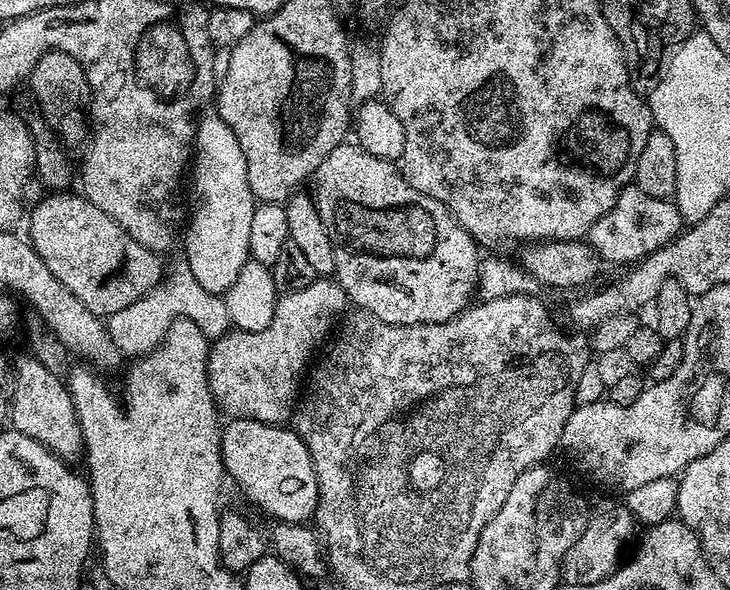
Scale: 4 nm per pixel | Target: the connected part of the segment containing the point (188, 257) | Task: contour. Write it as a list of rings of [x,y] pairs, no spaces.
[[[219,114],[207,115],[201,115],[196,125],[194,163],[190,168],[190,184],[192,180],[196,197],[192,200],[192,217],[186,220],[188,233],[182,236],[183,259],[202,290],[225,294],[250,259],[250,222],[254,222],[258,201],[250,190],[246,154],[242,154],[234,130]]]

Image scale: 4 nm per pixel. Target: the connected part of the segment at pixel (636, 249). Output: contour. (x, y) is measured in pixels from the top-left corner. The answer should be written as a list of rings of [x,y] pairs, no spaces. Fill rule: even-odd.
[[[629,186],[620,191],[612,209],[594,222],[586,240],[605,265],[632,266],[676,239],[681,231],[680,211],[671,199],[650,198],[641,188]]]

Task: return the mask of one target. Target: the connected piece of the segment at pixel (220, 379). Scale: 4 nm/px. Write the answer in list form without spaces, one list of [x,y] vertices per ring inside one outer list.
[[[318,278],[302,290],[283,293],[276,301],[276,309],[270,324],[264,330],[257,332],[229,330],[223,336],[215,337],[208,349],[208,381],[216,406],[221,413],[232,418],[257,420],[263,424],[283,425],[291,421],[298,404],[295,392],[300,388],[304,367],[311,362],[316,347],[324,339],[325,341],[329,339],[328,331],[331,330],[332,323],[334,328],[337,321],[345,315],[344,307],[349,307],[349,304],[348,295],[339,282],[332,278]]]

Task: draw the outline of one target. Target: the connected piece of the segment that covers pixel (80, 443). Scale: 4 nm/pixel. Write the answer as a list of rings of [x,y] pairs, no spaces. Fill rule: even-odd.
[[[26,358],[20,365],[17,363],[14,369],[17,386],[10,398],[11,427],[34,438],[65,462],[81,459],[84,456],[84,439],[67,383],[50,374],[42,363],[33,358]]]

